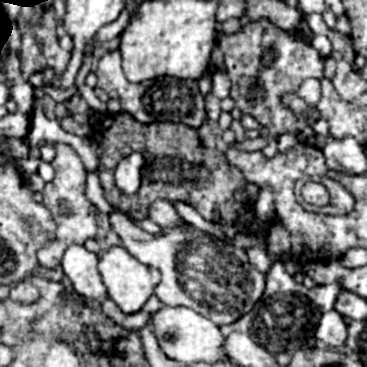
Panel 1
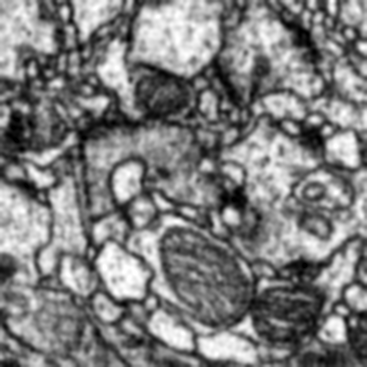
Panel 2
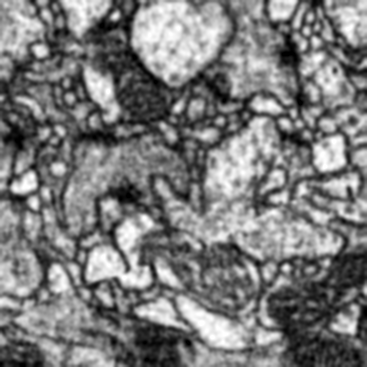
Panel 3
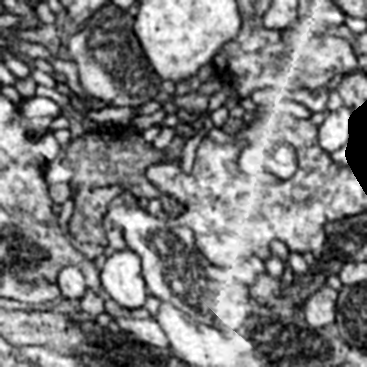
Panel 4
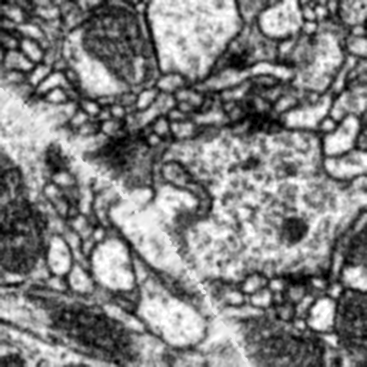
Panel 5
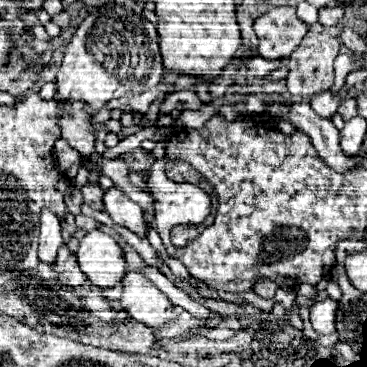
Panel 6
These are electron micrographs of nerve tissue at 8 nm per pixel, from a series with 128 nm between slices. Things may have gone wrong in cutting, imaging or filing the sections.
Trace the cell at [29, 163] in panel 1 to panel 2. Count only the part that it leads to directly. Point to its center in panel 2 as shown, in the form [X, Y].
[15, 174]

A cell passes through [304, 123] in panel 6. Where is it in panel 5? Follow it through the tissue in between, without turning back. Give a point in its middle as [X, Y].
[357, 163]

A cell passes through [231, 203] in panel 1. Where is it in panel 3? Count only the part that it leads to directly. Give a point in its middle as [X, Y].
[102, 164]

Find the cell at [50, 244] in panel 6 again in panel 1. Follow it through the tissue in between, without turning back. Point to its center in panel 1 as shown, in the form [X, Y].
[80, 264]

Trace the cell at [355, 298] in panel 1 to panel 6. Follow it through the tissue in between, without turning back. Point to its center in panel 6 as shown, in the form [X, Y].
[365, 271]

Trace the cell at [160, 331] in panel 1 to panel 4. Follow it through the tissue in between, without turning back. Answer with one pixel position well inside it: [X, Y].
[150, 331]

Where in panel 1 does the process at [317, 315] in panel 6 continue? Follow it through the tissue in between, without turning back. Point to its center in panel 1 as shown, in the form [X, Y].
[332, 331]

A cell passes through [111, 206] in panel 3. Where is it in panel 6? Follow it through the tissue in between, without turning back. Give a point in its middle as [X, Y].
[92, 194]

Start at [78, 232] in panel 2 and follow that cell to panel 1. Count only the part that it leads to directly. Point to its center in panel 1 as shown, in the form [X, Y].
[77, 219]

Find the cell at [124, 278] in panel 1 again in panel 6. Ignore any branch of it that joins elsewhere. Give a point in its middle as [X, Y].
[102, 260]

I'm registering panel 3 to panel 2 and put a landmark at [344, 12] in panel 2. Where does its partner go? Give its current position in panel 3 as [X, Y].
[332, 18]

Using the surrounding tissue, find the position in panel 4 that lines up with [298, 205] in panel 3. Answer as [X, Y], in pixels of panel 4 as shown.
[277, 195]

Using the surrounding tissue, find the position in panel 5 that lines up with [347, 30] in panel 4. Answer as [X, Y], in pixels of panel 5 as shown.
[351, 42]

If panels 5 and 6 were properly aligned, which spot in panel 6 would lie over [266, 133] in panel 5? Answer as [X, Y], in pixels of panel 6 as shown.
[270, 137]

